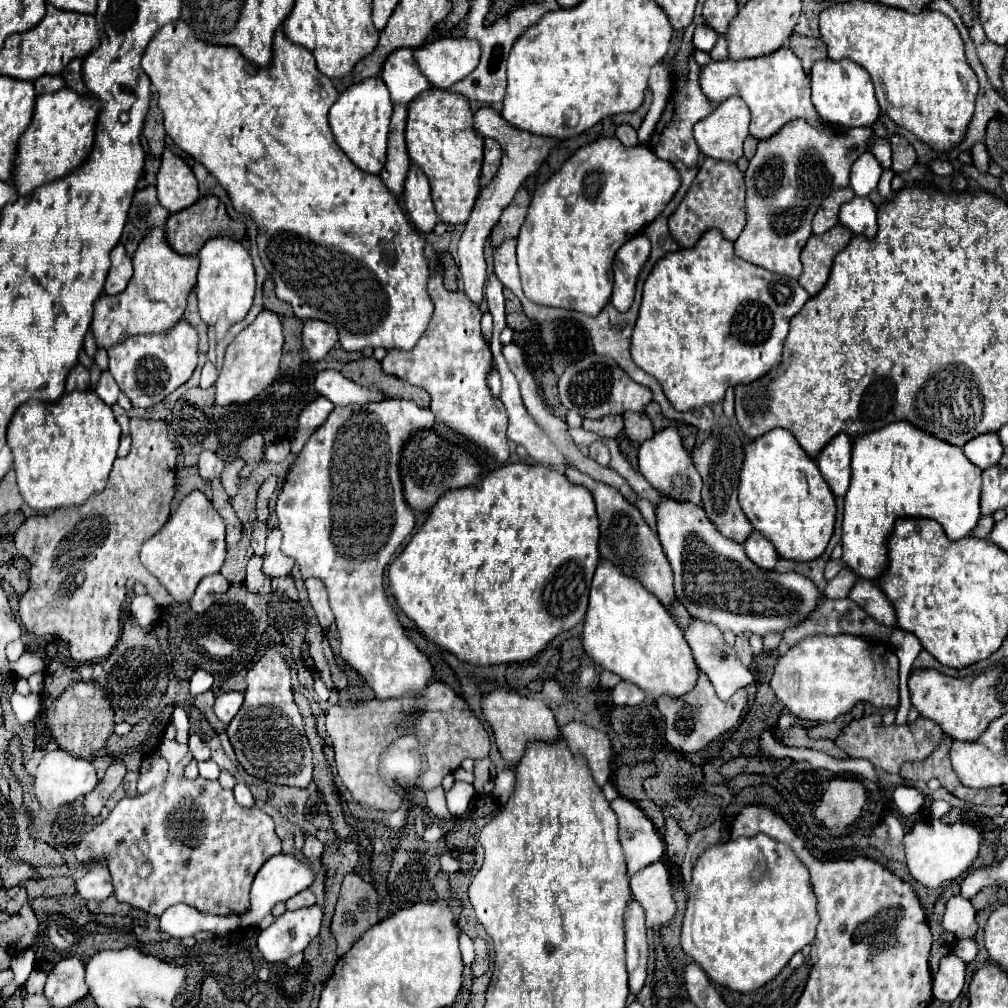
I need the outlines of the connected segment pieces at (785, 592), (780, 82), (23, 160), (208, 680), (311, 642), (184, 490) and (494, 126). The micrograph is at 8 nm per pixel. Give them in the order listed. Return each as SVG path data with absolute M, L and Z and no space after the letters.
M661 496L657 506L657 534L673 568L677 600L693 618L715 624L723 634L767 636L769 632L785 632L807 620L823 602L819 588L807 576L757 568L745 558L741 544L717 532L717 526L711 524L701 506Z
M781 46L779 50L771 52L763 58L751 60L723 60L723 62L709 62L701 68L701 90L713 102L723 102L729 96L741 96L749 110L751 110L751 126L749 134L759 142L767 140L769 136L777 134L785 124L793 120L807 120L815 128L829 128L839 132L837 126L821 122L813 104L811 104L811 84L809 76L801 68L801 60L791 52L789 46Z
M69 88L37 96L33 120L17 142L17 152L9 178L19 196L29 196L43 184L63 178L83 164L93 146L97 110L99 106L89 96L83 98Z
M197 670L197 672L193 674L193 678L189 680L189 696L195 698L197 694L207 692L207 690L212 687L213 683L214 677L211 676L209 672L205 672L205 670Z
M319 624L310 625L306 633L306 642L309 645L309 654L313 658L315 670L319 672L321 680L327 684L329 690L333 690L333 682L331 682L331 674L329 674L329 666L325 662L323 656L323 642L324 633Z
M181 468L177 472L177 492L173 498L173 508L193 490L201 490L207 498L211 498L211 488L207 480L201 480L201 476L197 476L197 468Z
M483 106L479 110L473 112L473 126L475 132L483 138L493 138L501 144L503 148L503 158L501 158L501 166L495 174L495 178L491 180L489 186L481 188L475 206L471 210L471 216L465 224L463 236L459 240L459 270L463 276L463 284L465 284L465 296L469 296L469 300L479 306L483 300L483 288L485 288L485 280L487 280L487 272L485 272L485 258L483 258L483 248L485 242L491 234L491 228L497 224L503 208L513 200L517 188L527 180L527 176L535 174L537 168L541 166L541 162L547 158L549 150L557 144L553 138L545 138L545 136L535 136L531 132L523 132L517 130L513 126L509 126L503 116L499 116L491 106Z

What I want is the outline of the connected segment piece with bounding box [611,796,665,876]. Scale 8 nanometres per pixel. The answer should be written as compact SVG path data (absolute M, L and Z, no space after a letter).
M617 796L611 802L611 808L619 820L619 836L627 862L627 874L631 876L643 866L661 860L665 846L651 820L623 796Z

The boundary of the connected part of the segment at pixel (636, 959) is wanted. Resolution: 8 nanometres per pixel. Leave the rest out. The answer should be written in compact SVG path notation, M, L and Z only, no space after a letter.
M631 898L625 906L625 952L627 952L627 972L629 990L637 994L645 982L647 966L647 938L645 938L645 910Z

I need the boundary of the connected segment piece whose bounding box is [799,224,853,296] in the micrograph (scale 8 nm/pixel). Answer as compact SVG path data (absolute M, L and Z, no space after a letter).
M837 224L831 230L827 230L821 236L811 236L801 252L803 262L803 274L799 276L799 284L809 292L809 296L815 296L827 282L831 274L833 258L849 244L851 240L849 228Z

